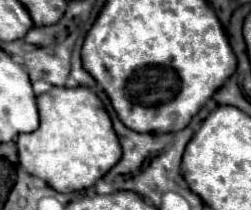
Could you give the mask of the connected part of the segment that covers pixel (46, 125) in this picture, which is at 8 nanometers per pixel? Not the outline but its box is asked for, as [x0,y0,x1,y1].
[17,86,121,192]

